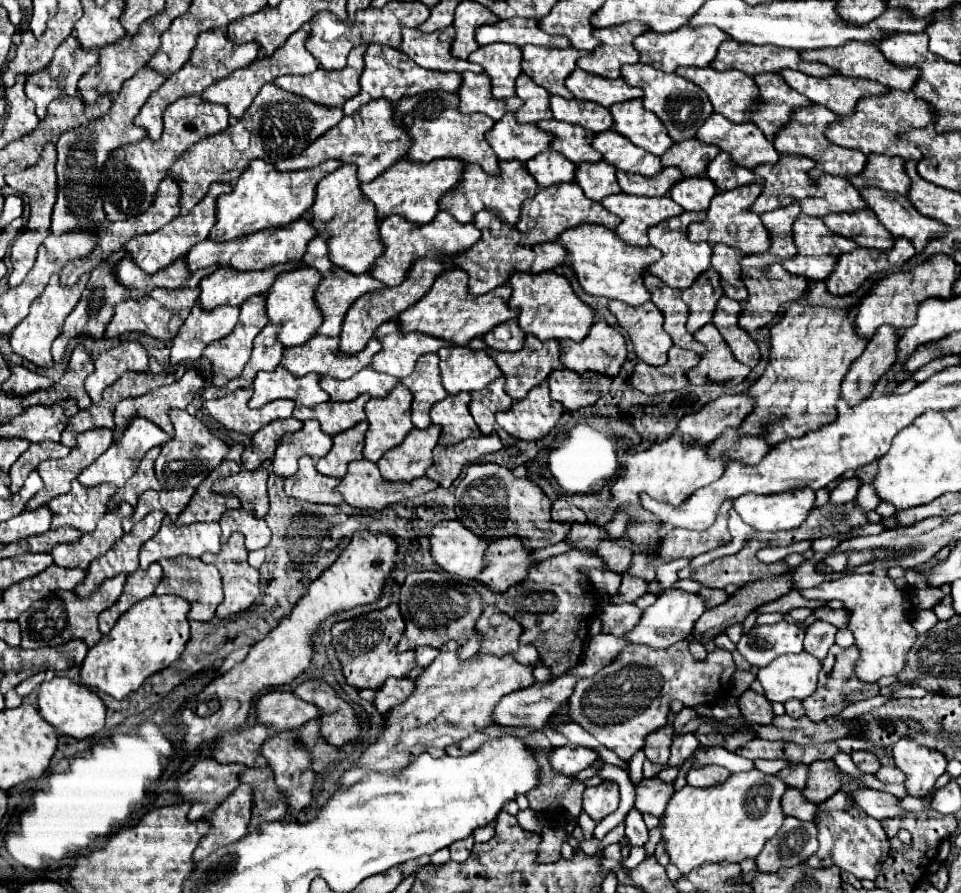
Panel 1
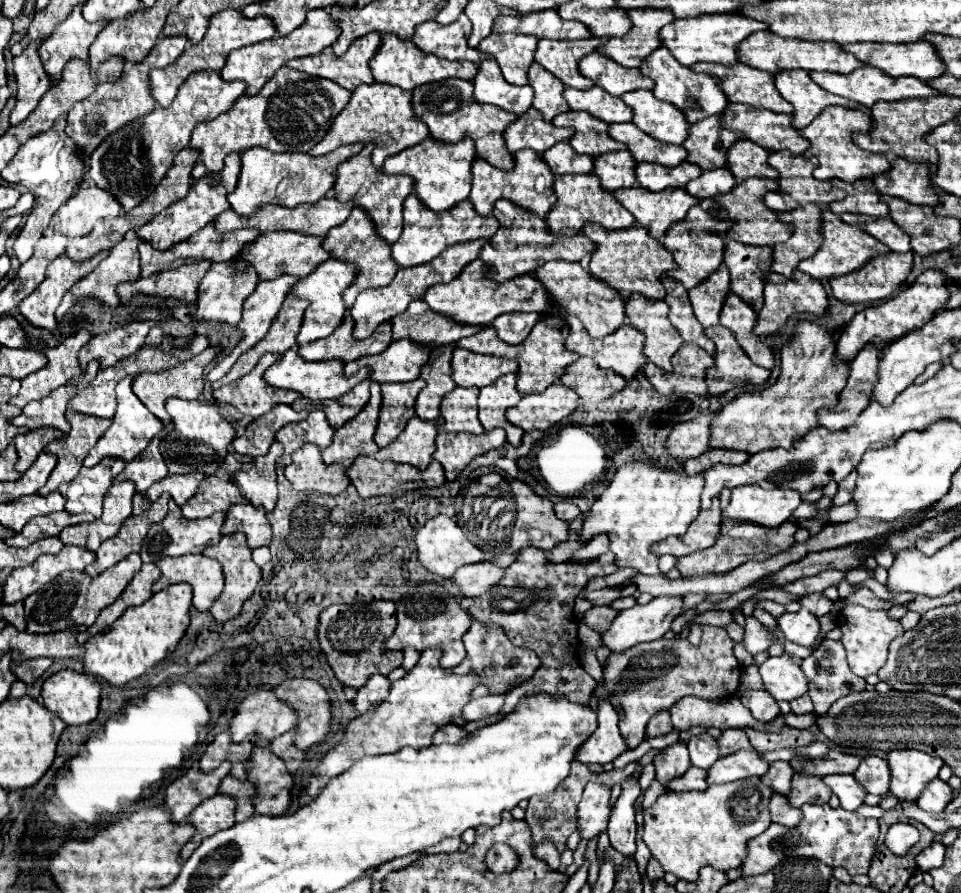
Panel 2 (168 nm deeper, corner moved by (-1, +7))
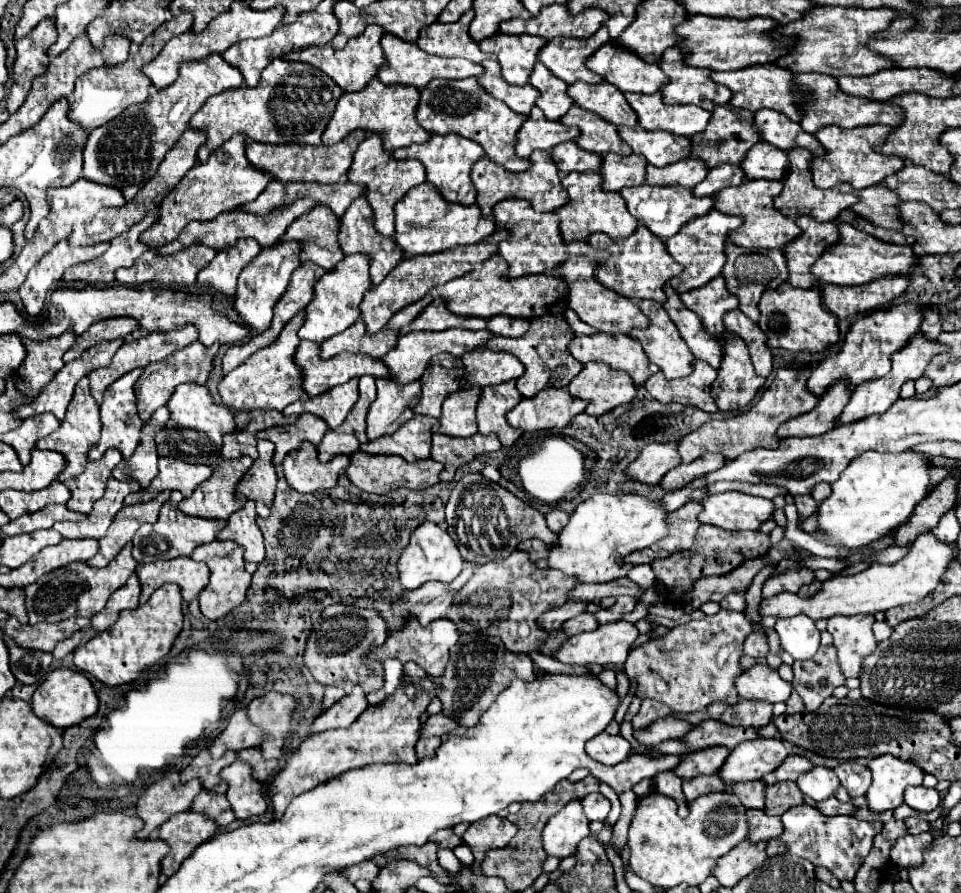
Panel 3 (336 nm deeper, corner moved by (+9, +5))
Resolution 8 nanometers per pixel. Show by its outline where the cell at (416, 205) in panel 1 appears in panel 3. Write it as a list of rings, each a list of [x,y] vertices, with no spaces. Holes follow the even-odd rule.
[[[434,135],[430,141],[422,145],[410,145],[410,147],[400,147],[394,151],[396,159],[418,159],[424,163],[428,181],[438,187],[438,191],[444,195],[446,201],[460,201],[462,205],[474,205],[476,203],[476,189],[470,179],[470,169],[472,165],[484,157],[482,145],[476,141],[464,139],[460,135]]]

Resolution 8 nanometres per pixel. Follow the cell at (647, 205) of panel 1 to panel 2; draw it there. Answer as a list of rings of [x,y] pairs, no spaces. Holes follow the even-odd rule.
[[[630,187],[616,189],[612,195],[634,215],[640,227],[648,229],[648,235],[656,241],[660,241],[668,227],[684,219],[688,209],[698,203],[696,197],[688,195],[684,189],[674,187],[660,193],[652,193],[642,187]]]

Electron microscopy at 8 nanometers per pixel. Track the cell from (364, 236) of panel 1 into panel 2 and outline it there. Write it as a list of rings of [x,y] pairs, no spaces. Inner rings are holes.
[[[368,143],[352,159],[346,159],[338,165],[334,197],[342,203],[352,201],[356,207],[364,209],[364,213],[368,213],[368,217],[374,223],[376,235],[382,237],[388,245],[392,245],[392,243],[396,243],[396,239],[402,233],[402,203],[412,193],[412,181],[396,179],[396,175],[380,175],[380,169],[372,167],[370,155],[372,155],[372,143]]]

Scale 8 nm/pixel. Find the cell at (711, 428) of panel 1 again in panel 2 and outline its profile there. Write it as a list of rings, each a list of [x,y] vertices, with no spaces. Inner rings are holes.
[[[700,415],[692,421],[674,425],[666,447],[674,459],[686,461],[690,457],[702,455],[710,449],[710,423],[712,415]]]

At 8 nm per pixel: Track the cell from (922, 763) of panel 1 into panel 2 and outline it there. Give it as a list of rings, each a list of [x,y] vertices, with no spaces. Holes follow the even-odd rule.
[[[896,749],[888,753],[892,771],[890,793],[904,801],[916,801],[926,785],[938,777],[944,761],[918,749]]]

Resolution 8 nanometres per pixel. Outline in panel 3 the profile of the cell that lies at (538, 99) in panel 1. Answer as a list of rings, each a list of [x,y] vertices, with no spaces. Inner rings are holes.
[[[536,63],[534,73],[530,77],[530,83],[540,91],[540,97],[536,105],[550,117],[552,121],[558,121],[566,115],[566,111],[572,107],[572,99],[568,97],[568,85],[554,77],[550,69],[546,69],[542,63]]]

